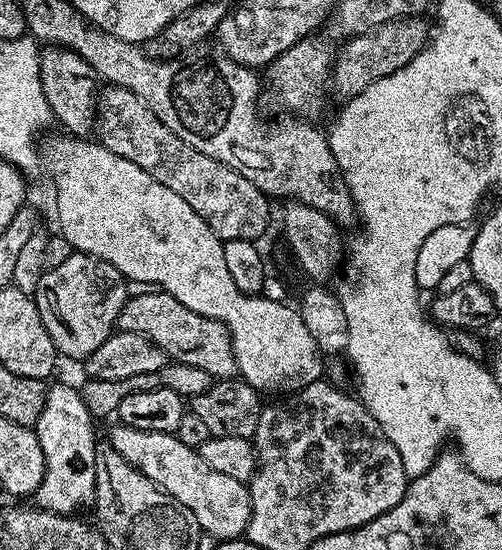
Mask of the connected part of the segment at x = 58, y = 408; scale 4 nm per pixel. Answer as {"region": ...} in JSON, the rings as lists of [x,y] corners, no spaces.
{"region":[[[53,383],[49,384],[44,409],[33,425],[38,433],[40,449],[44,449],[44,481],[40,481],[32,499],[45,511],[74,515],[81,512],[78,510],[85,503],[95,502],[94,466],[100,443],[94,440],[96,420],[88,405],[84,405],[81,390],[66,383]]]}

